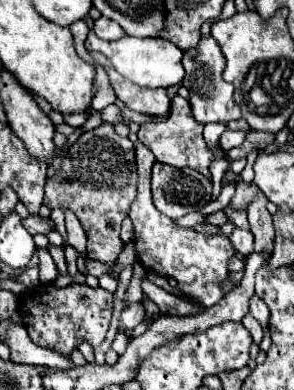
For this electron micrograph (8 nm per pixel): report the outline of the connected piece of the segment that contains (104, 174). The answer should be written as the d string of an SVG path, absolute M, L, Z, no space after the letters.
M110 123L86 131L70 147L54 179L46 181L44 205L72 209L84 231L88 233L88 257L100 263L114 263L124 247L120 225L136 197L136 161L134 145L128 137L120 137Z

